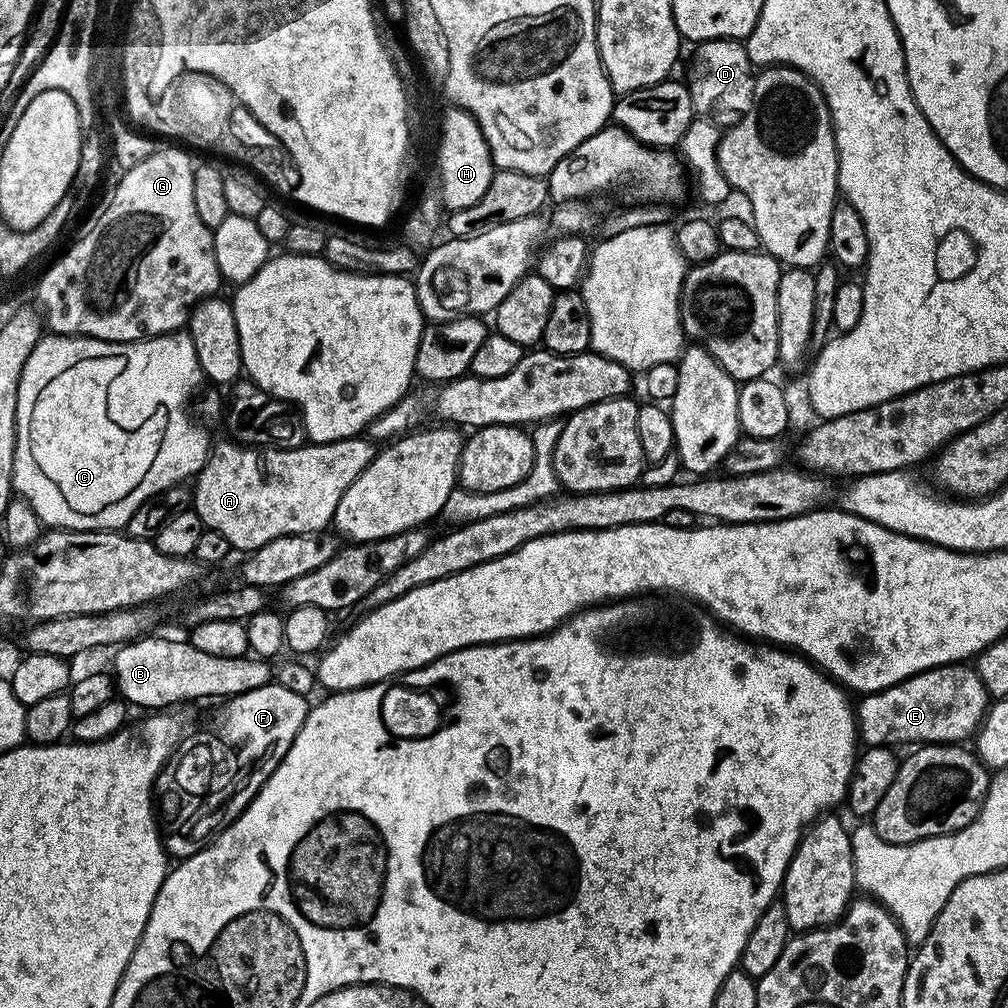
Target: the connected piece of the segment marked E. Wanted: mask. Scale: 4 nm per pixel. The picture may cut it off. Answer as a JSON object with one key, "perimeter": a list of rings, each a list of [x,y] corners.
{"perimeter":[[[964,662],[944,664],[940,668],[927,668],[925,672],[914,674],[910,679],[903,680],[902,683],[890,686],[886,690],[861,695],[859,700],[854,708],[856,731],[859,739],[868,746],[874,744],[923,746],[964,742],[968,735],[969,739],[984,723],[984,714],[990,707],[990,697],[986,686],[982,686],[982,678],[978,678],[975,667]]]}

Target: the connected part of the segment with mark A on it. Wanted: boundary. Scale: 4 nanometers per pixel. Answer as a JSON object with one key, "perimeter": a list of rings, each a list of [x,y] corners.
{"perimeter":[[[359,436],[335,440],[334,443],[311,442],[297,448],[257,448],[227,442],[211,449],[204,469],[196,473],[192,490],[192,508],[200,516],[205,528],[218,530],[226,542],[241,554],[257,552],[266,542],[283,536],[307,536],[310,532],[325,531],[332,524],[342,494],[354,478],[366,470],[378,448],[371,439]]]}

